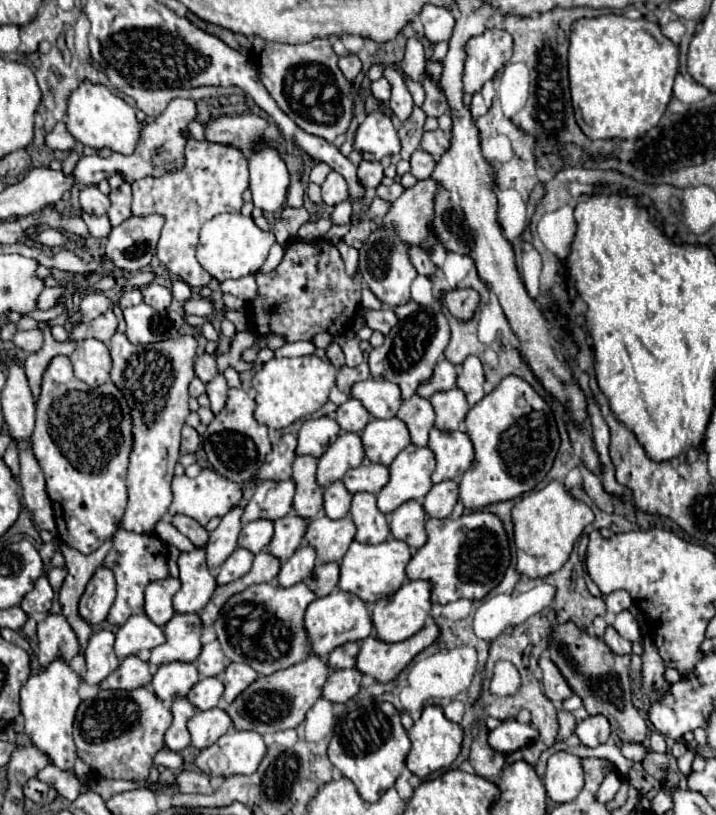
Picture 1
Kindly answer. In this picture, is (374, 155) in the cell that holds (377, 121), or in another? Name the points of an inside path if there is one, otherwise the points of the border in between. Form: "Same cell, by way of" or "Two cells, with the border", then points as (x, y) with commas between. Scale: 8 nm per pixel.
Same cell, by way of (372, 139)

